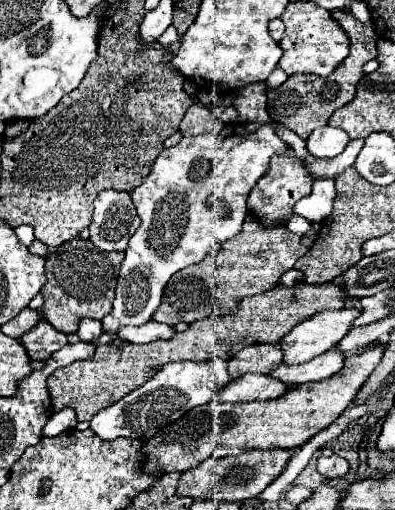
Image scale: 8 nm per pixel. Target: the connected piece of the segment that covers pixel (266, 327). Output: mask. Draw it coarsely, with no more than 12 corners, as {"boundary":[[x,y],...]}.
{"boundary":[[339,282],[279,284],[147,346],[99,346],[47,378],[79,422],[163,364],[231,360],[345,308]]}

